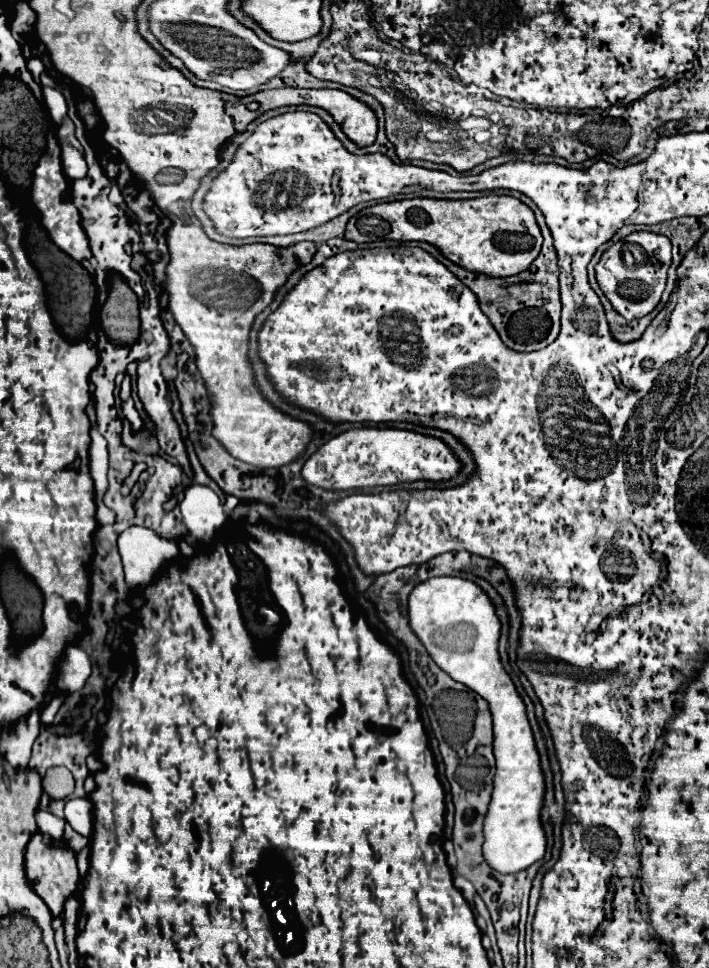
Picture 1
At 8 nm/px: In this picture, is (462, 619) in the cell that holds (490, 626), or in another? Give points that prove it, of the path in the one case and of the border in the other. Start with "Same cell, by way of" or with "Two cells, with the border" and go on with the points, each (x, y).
Same cell, by way of (476, 617)

